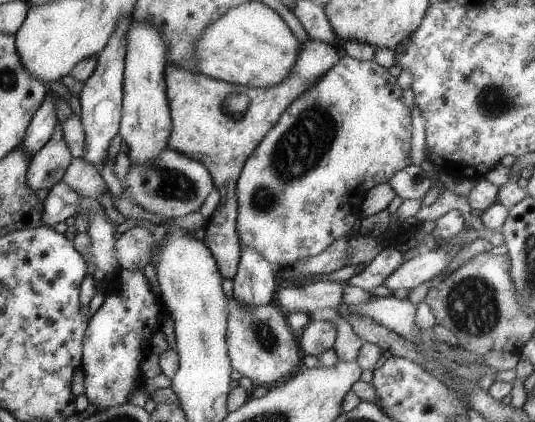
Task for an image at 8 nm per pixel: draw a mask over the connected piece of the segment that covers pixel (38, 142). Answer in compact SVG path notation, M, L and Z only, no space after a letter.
M48 90L45 93L45 99L29 120L25 137L21 139L19 145L16 145L17 149L25 151L29 158L41 149L41 146L49 139L54 127L58 124L54 109L55 96L54 93L49 92Z

